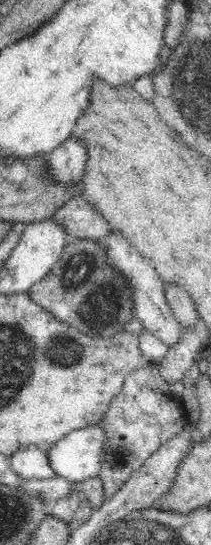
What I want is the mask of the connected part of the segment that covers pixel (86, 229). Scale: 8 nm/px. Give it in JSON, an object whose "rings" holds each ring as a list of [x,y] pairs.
{"rings":[[[77,196],[65,202],[55,212],[53,219],[74,239],[85,238],[99,242],[112,230],[89,202]]]}

